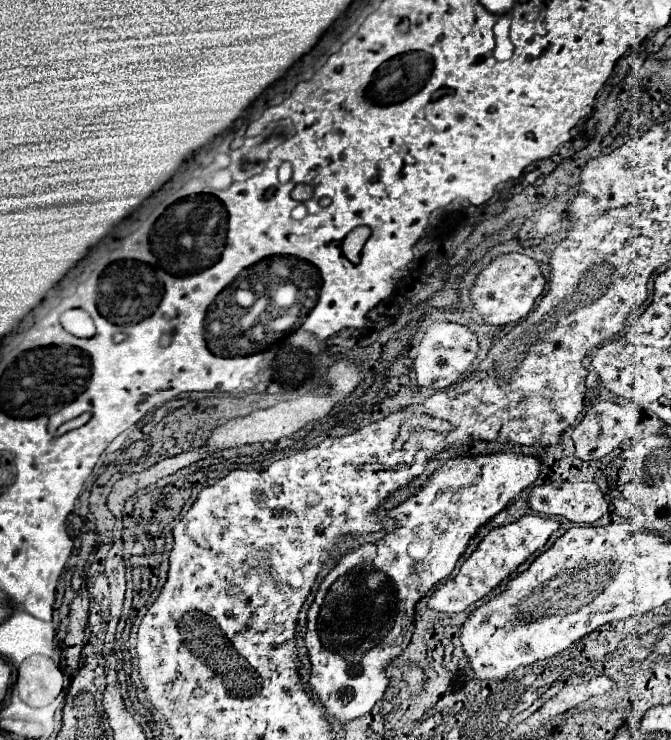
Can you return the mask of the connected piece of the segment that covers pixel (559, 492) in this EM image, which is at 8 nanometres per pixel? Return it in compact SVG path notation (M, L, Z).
M556 482L558 484L544 484L544 486L536 486L530 492L528 504L532 510L542 512L542 514L558 514L564 516L572 522L582 522L582 524L592 524L596 522L604 512L608 512L608 502L604 500L604 494L598 490L598 486L594 482Z

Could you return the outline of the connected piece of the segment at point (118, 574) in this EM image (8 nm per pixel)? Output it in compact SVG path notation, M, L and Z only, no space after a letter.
M114 540L114 546L110 548L106 562L104 562L104 572L106 572L108 584L110 584L110 622L108 622L108 628L106 628L106 636L114 636L116 624L120 620L124 590L126 590L124 562L122 562L122 542L120 540Z

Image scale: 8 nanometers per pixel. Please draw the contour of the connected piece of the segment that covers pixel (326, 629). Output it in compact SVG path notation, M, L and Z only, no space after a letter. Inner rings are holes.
M506 450L506 452L492 452L492 454L478 454L478 456L474 456L474 454L464 454L464 456L448 458L448 460L442 462L442 468L438 468L438 470L426 480L426 484L420 486L420 490L418 490L416 494L412 494L410 498L402 500L398 506L394 506L394 508L390 508L390 510L386 512L388 518L396 520L396 526L394 526L388 534L384 534L382 540L378 540L378 542L374 542L374 544L356 546L356 548L348 550L346 554L342 554L342 556L336 560L336 564L334 564L334 568L330 570L330 574L328 574L328 576L322 580L322 584L318 586L316 596L314 596L314 602L312 602L310 608L308 608L308 624L306 624L306 636L304 636L304 646L306 646L306 650L308 650L308 658L310 658L310 664L312 664L312 666L310 666L310 680L308 680L308 684L310 684L312 692L320 698L320 704L326 708L326 712L328 712L330 716L334 716L338 722L350 722L350 720L356 720L358 716L364 716L366 712L372 710L372 706L382 698L384 690L388 688L388 676L384 674L386 664L388 664L392 658L396 658L396 656L408 646L408 642L410 642L410 636L412 636L412 630L414 630L414 618L412 618L412 616L414 616L414 604L416 604L422 596L426 596L426 592L428 592L434 584L438 584L438 582L442 582L442 580L446 580L446 578L450 576L450 572L454 570L458 558L464 554L464 550L466 550L470 538L476 534L476 530L478 530L482 524L486 524L490 518L494 518L500 510L504 510L504 508L508 506L508 502L510 502L514 496L518 496L524 488L532 486L532 484L540 478L540 472L542 472L542 460L540 460L540 458L536 458L536 456L526 456L526 454L516 454L516 452L510 452L510 450Z

